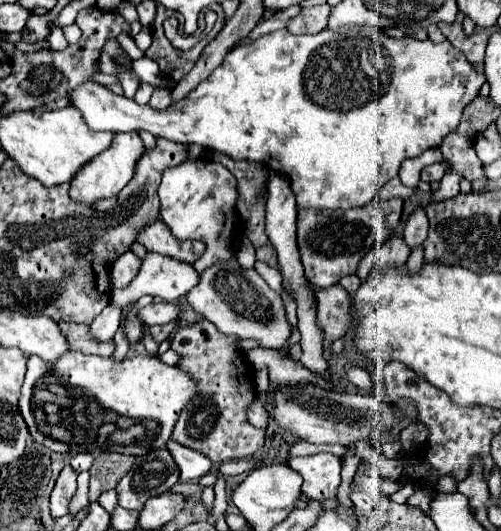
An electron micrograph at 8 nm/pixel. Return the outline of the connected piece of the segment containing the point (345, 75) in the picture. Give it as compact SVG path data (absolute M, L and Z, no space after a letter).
M345 25L339 29L323 29L315 35L293 35L287 29L279 29L267 35L257 37L255 41L249 41L247 45L239 45L233 51L227 53L225 61L211 73L207 81L203 81L195 91L191 91L185 99L179 103L169 105L165 111L155 111L149 105L137 105L133 99L127 99L123 95L111 93L107 87L97 85L97 83L83 83L77 85L77 89L71 91L71 105L81 111L85 123L93 131L149 131L155 137L165 137L169 141L179 141L179 143L195 143L205 149L213 149L219 153L229 155L235 161L247 159L247 161L257 161L265 163L271 169L279 169L285 173L291 181L291 189L297 197L297 207L301 209L353 209L353 207L363 207L367 205L379 189L393 177L397 177L397 171L405 159L419 157L423 151L439 147L441 141L457 129L461 121L461 113L471 103L477 95L481 85L485 83L485 75L481 71L475 71L475 67L465 59L465 55L453 47L449 41L443 43L433 43L429 39L419 41L413 37L387 37L381 29L375 27L361 27L361 25Z

